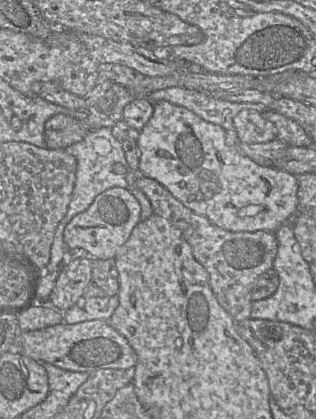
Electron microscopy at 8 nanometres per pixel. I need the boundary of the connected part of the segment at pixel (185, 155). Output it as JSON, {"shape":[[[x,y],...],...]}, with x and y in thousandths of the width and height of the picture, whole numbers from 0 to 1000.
{"shape":[[[500,241],[484,251],[484,272],[459,301],[446,308],[434,334],[440,360],[440,411],[443,418],[478,425],[519,444],[554,473],[560,473],[582,492],[608,501],[614,508],[649,516],[674,535],[699,547],[728,554],[810,554],[851,551],[870,554],[886,539],[927,513],[946,506],[946,480],[940,456],[946,434],[940,420],[886,406],[877,399],[823,396],[775,370],[769,370],[747,351],[715,344],[715,313],[684,298],[661,294],[595,260],[551,251],[532,241]]]}

